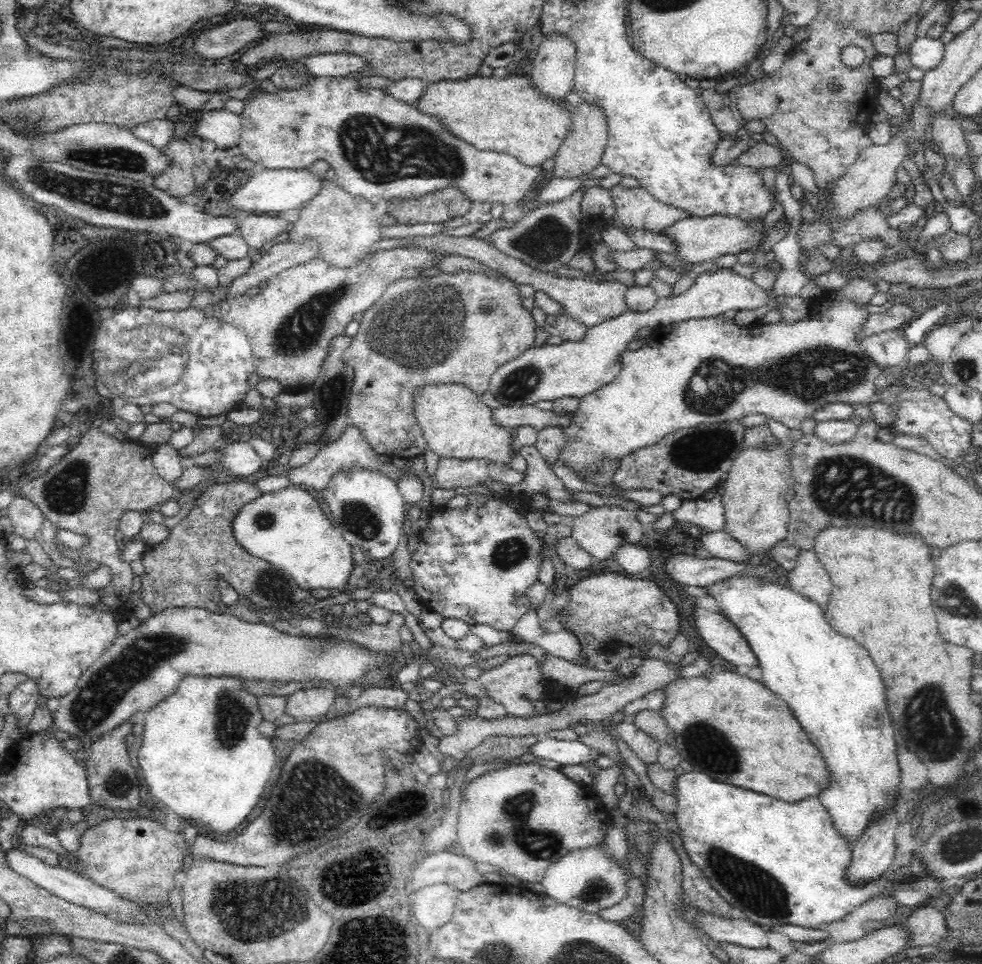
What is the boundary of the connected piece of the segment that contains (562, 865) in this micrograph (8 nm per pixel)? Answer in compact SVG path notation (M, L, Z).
M592 847L566 854L550 864L541 883L545 894L558 903L594 914L623 899L627 891L625 886L627 875L618 864L612 863L608 857L596 851L596 847Z

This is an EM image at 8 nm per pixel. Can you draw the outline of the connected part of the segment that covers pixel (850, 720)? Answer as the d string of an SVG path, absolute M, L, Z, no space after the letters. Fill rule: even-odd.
M730 580L710 586L712 598L725 611L725 616L738 626L749 640L762 669L763 684L786 705L826 765L826 786L818 788L816 798L830 815L832 829L850 847L850 860L842 872L848 887L861 889L886 874L895 853L894 830L897 818L894 808L902 800L901 768L897 731L887 709L885 684L880 671L856 641L838 635L824 619L823 608L809 602L787 585L775 586L756 580ZM876 710L881 721L869 712Z

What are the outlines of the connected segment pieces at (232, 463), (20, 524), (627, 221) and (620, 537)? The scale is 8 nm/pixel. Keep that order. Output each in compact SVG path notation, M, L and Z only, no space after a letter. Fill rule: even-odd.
M236 441L222 450L218 461L222 462L223 470L228 472L229 478L242 478L258 474L263 458L254 451L250 443Z
M15 497L9 504L7 517L11 520L13 533L22 536L24 540L32 540L44 520L44 515L34 503Z
M615 186L610 191L618 219L624 227L636 227L660 233L664 228L685 218L682 212L655 201L640 187L626 189Z
M616 504L590 505L587 512L573 517L569 522L572 525L571 536L584 550L590 552L594 560L610 559L623 544L638 545L645 537L646 526L638 521L636 513Z

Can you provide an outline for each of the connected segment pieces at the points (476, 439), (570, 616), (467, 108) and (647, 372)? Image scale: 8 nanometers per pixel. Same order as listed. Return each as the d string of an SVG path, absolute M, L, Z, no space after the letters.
M459 384L425 386L421 393L417 392L413 405L427 447L439 458L484 460L502 467L512 462L515 468L514 459L519 455L519 449L515 447L514 434L494 420L493 410L468 387Z
M606 572L603 574L596 574L595 576L590 576L588 578L583 579L578 584L572 585L572 587L568 591L569 594L569 603L560 611L560 616L563 615L564 623L569 622L569 629L573 630L573 632L578 636L582 646L584 648L585 655L590 659L589 667L600 669L600 670L615 670L617 666L621 663L622 660L628 658L630 656L638 655L638 638L647 637L651 642L658 642L662 645L667 645L673 640L674 637L681 630L681 615L679 614L679 608L672 599L672 596L668 596L668 593L664 591L664 587L662 584L658 582L654 582L654 580L650 580L650 578L638 578L638 576L628 576L624 573L616 573L616 572Z
M475 76L429 85L418 105L426 114L442 115L444 123L460 139L480 150L514 156L529 167L554 159L572 131L572 114L558 100L544 96L526 77Z
M836 301L825 313L817 315L815 309L803 321L790 325L780 321L773 325L741 327L720 315L660 325L652 330L641 348L621 354L621 372L612 382L578 398L578 408L569 413L573 414L571 425L558 426L564 444L556 460L582 482L596 484L595 478L606 474L610 464L616 464L639 448L657 443L674 430L758 413L782 422L797 433L800 423L822 404L877 401L874 380L882 376L881 369L863 352L859 342L852 339L868 313L863 307Z

